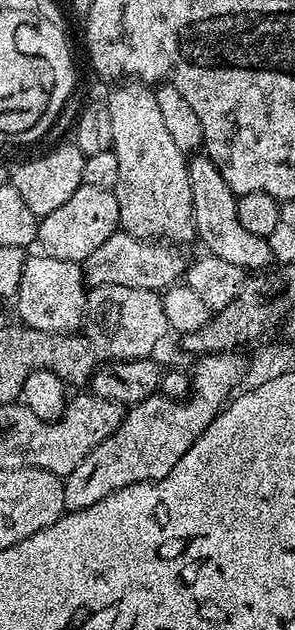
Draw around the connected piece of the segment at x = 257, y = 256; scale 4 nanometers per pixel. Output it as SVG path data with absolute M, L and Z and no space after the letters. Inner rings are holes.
M196 155L188 161L190 191L192 192L192 218L196 224L196 237L207 252L218 259L226 259L245 271L264 271L273 264L269 238L250 235L238 223L237 194L222 179L222 171L214 167L207 155Z

